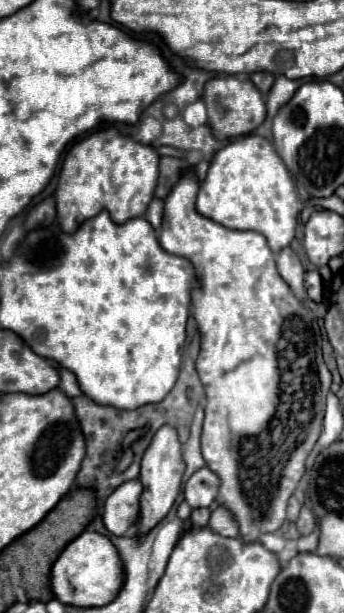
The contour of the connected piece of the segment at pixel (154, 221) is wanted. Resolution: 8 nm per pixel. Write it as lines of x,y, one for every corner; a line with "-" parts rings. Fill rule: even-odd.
155,198
151,204
149,204
149,208
147,208
147,214
145,214
145,218
151,222
151,226
159,232
161,230
161,222
163,222
163,200
159,200
159,198

